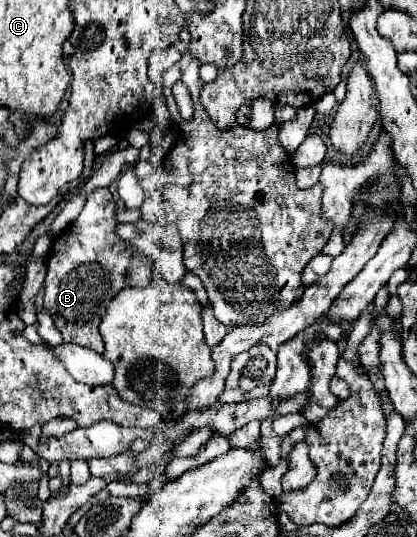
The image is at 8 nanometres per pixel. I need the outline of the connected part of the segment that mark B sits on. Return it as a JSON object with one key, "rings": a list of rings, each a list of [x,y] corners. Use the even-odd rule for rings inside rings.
{"rings":[[[106,187],[88,195],[80,217],[54,237],[46,255],[46,279],[42,309],[48,311],[66,343],[76,343],[104,353],[98,325],[112,297],[124,287],[144,287],[152,281],[152,261],[134,255],[116,235],[114,197]]]}

